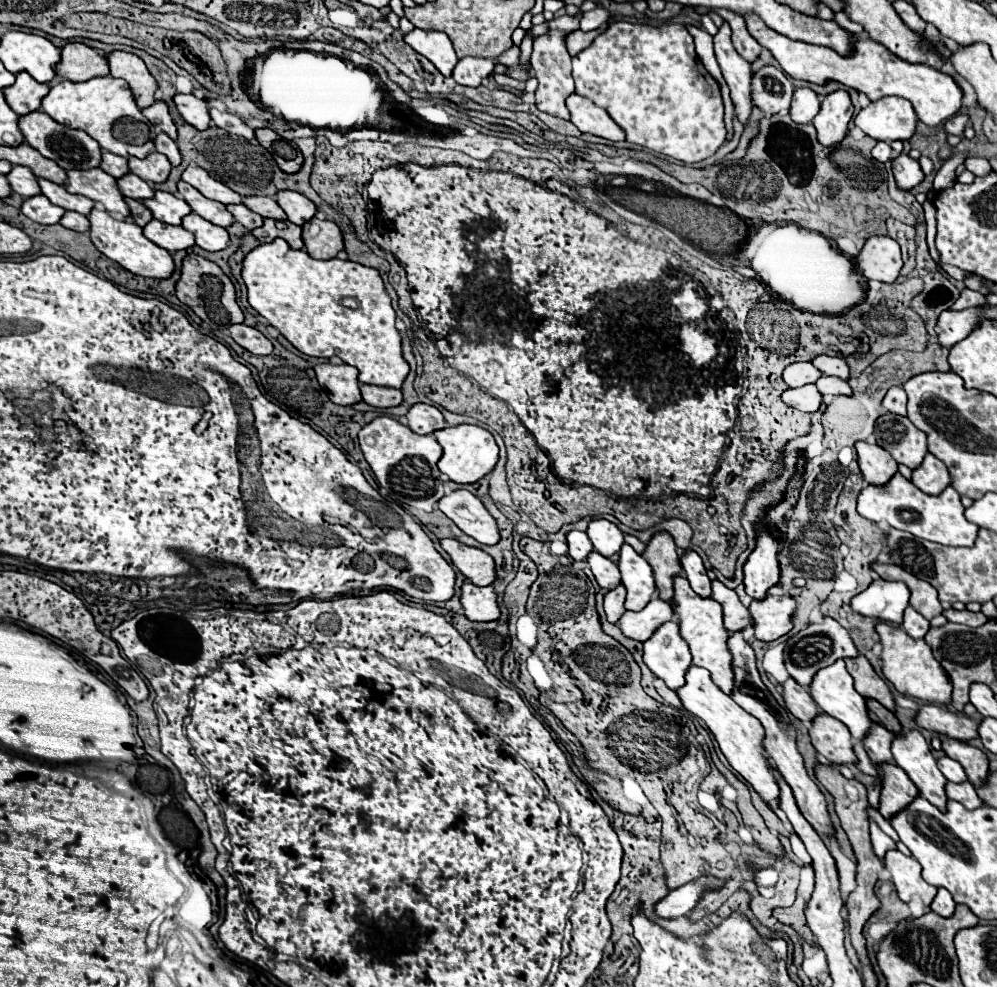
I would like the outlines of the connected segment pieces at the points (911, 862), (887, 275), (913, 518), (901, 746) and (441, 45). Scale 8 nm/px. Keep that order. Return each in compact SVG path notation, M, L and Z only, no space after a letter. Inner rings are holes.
M890 850L884 858L884 866L892 874L892 882L902 902L910 902L912 896L916 894L920 896L924 906L932 904L936 896L936 888L922 880L922 874L920 874L922 868L912 856L904 856L900 850Z
M888 236L868 238L868 242L856 258L856 266L868 280L878 280L886 284L896 282L902 270L898 242L894 242Z
M896 474L886 486L866 486L858 498L858 512L872 522L888 524L944 546L970 548L978 538L978 526L966 520L960 494L952 486L948 486L940 496L928 496L900 474Z
M904 730L902 736L894 738L892 754L896 764L916 784L920 796L924 796L932 806L938 806L938 810L946 810L948 780L938 770L936 758L932 756L932 750L922 734L918 730Z
M416 28L410 34L406 34L404 40L418 54L426 56L444 76L452 74L452 70L458 62L458 56L452 48L450 38L444 32L424 32L424 30Z

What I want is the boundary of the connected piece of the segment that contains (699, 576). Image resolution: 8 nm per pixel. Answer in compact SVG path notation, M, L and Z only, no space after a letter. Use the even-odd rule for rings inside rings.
M688 550L686 556L680 558L680 562L684 566L684 572L686 572L686 578L688 578L690 586L692 586L692 590L698 592L698 596L702 596L702 598L710 598L710 594L712 594L710 578L706 574L702 558L696 552Z

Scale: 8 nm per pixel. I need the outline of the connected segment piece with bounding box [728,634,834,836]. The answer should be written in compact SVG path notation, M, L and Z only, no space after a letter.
M732 634L728 638L728 646L730 646L730 652L734 656L734 662L732 662L732 668L734 668L734 682L736 682L736 688L734 688L734 702L738 706L742 706L748 714L752 714L754 718L758 718L766 730L766 738L764 738L764 746L766 746L766 752L770 754L770 758L774 760L778 772L784 776L784 780L788 782L788 786L792 788L792 794L794 794L794 800L800 808L800 812L804 814L804 818L810 822L810 826L820 834L820 836L834 836L834 826L832 826L832 820L830 820L830 814L828 814L828 804L826 804L826 798L824 794L820 792L816 780L812 780L806 772L806 766L804 766L804 758L802 754L798 752L798 746L796 746L796 728L792 728L790 724L790 714L788 710L784 710L782 704L776 702L776 698L768 692L768 688L764 686L764 682L760 680L760 674L758 674L758 668L756 668L756 658L754 658L754 650L750 648L750 644L742 638L742 634Z

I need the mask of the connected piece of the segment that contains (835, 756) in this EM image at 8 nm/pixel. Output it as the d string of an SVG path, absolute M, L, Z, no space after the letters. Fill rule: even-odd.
M820 714L810 728L812 746L832 764L856 764L852 736L842 722L828 714Z

